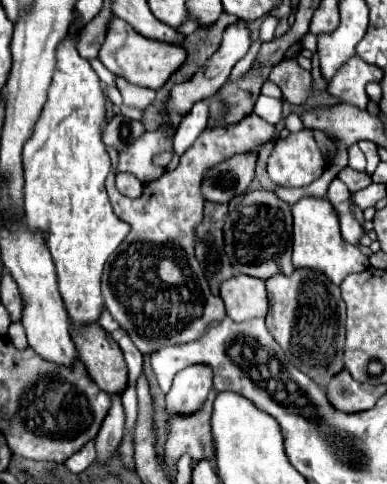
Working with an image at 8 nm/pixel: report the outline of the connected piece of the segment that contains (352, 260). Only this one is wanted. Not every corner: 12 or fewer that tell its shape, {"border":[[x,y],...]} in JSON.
{"border":[[327,198],[293,204],[293,266],[341,284],[369,266]]}

